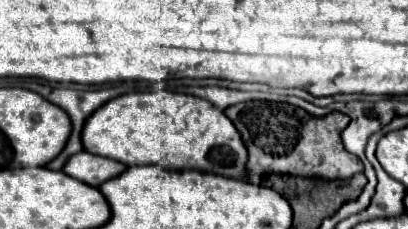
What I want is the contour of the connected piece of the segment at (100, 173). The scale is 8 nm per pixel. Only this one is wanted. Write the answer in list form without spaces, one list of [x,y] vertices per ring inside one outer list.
[[[80,151],[76,155],[72,155],[68,159],[68,163],[64,165],[64,173],[70,177],[76,177],[82,183],[88,183],[92,187],[100,187],[102,183],[122,175],[126,171],[126,165],[108,159],[108,157],[100,157],[100,155],[92,155],[88,151]]]

